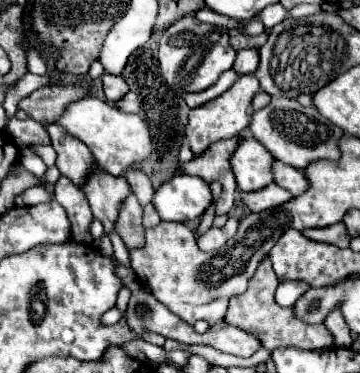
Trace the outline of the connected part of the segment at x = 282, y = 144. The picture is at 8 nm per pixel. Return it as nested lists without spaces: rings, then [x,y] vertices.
[[[274,98],[266,108],[252,114],[250,120],[252,136],[272,152],[272,156],[294,168],[306,168],[314,160],[338,160],[338,140],[342,130],[326,120],[316,108],[304,108],[296,100],[278,100]]]

